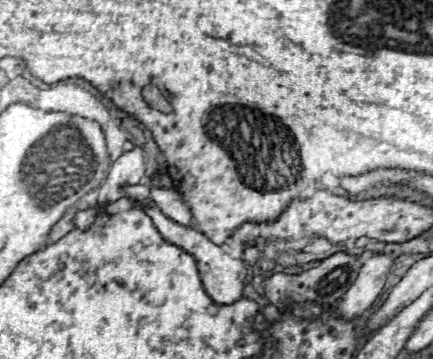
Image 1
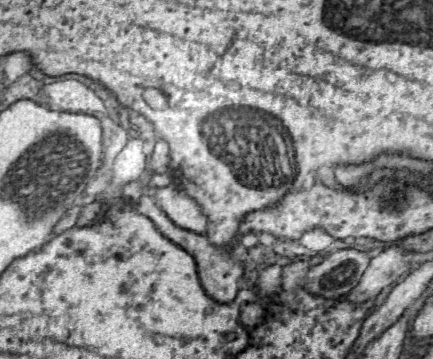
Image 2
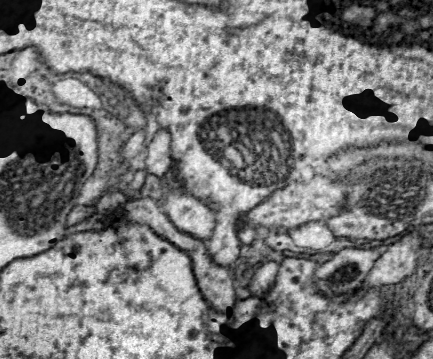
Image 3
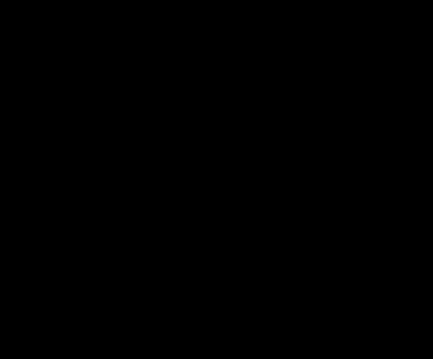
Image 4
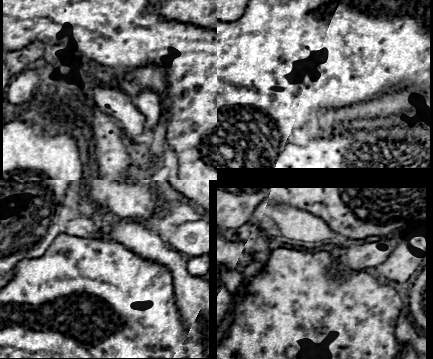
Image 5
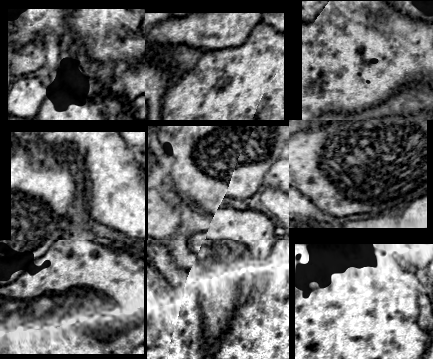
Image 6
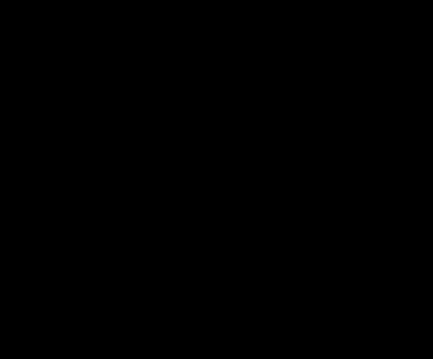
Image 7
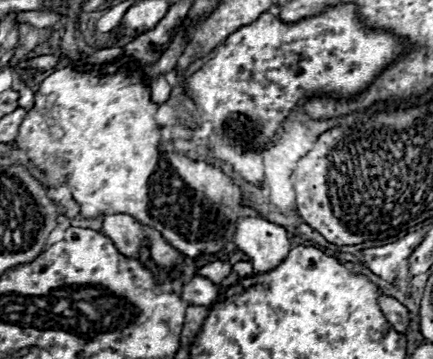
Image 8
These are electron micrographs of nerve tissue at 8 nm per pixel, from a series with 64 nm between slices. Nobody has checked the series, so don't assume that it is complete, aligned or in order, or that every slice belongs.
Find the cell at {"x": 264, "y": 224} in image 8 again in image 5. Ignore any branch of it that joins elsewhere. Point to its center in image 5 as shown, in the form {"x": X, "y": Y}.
{"x": 198, "y": 238}

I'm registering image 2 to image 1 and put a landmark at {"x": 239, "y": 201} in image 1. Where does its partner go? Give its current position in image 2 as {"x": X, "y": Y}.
{"x": 240, "y": 200}

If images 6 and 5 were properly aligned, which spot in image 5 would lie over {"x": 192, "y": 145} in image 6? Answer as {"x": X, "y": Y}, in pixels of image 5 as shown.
{"x": 204, "y": 141}

